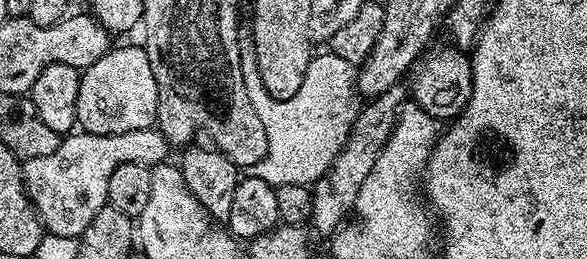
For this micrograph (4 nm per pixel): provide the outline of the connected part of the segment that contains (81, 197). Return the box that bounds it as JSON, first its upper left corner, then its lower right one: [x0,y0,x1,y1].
[22,129,170,239]

